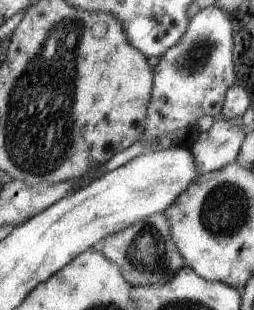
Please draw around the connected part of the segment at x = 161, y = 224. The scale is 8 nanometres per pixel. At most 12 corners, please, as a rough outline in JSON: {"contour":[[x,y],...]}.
{"contour":[[165,213],[97,248],[133,287],[161,286],[186,266]]}

